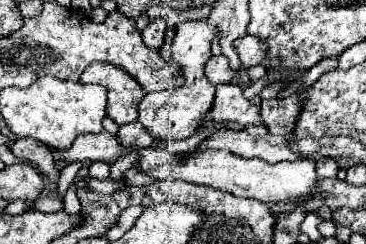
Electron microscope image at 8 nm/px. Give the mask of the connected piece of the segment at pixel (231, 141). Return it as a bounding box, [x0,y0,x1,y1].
[191,130,301,164]

